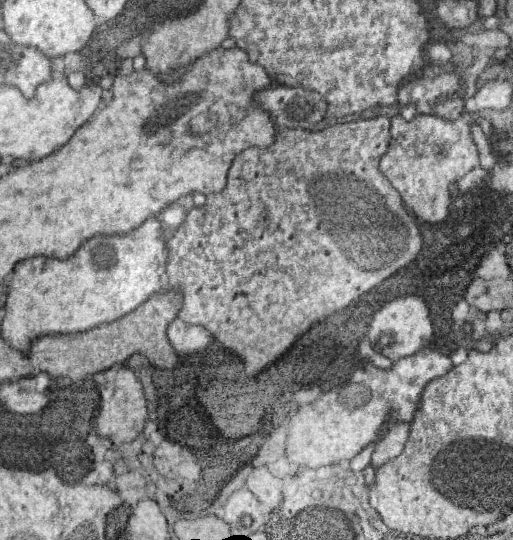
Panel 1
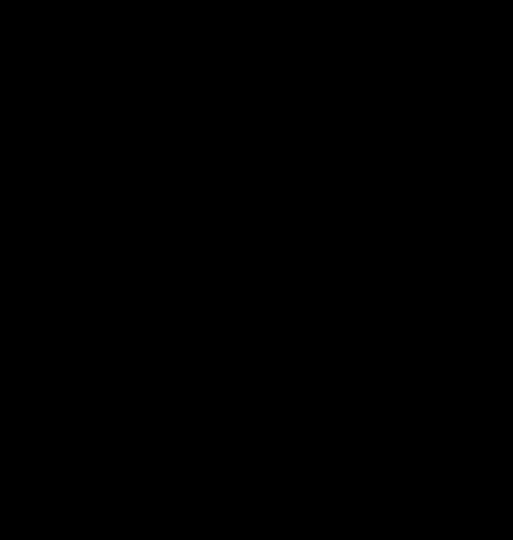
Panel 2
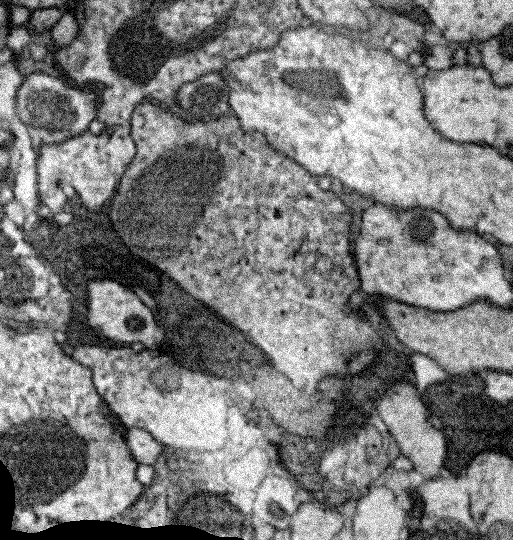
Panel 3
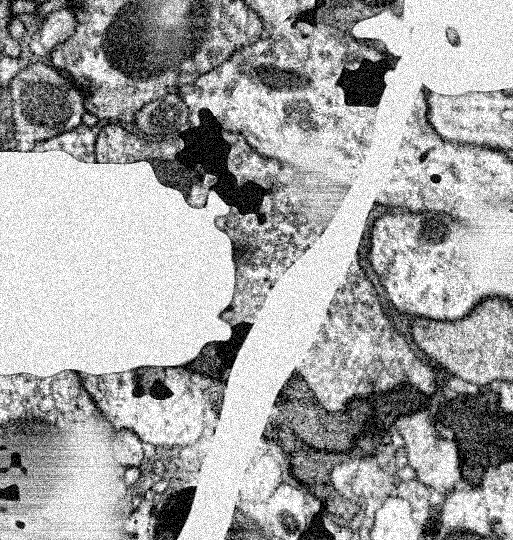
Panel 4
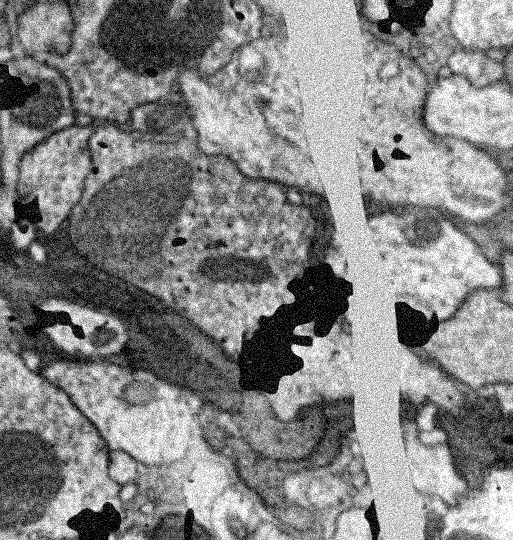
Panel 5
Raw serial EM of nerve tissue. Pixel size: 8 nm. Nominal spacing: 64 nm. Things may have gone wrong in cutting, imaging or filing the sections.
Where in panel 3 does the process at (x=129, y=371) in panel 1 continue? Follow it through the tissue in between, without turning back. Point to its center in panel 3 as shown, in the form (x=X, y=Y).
(x=400, y=406)

